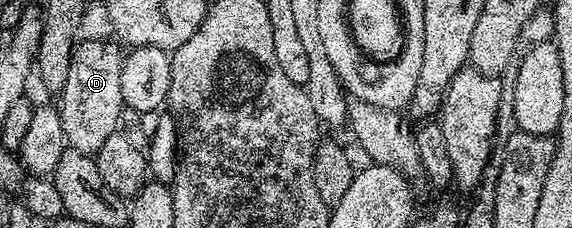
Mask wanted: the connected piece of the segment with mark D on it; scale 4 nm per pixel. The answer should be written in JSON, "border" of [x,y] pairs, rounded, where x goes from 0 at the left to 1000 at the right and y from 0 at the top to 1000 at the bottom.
{"border":[[[163,167],[157,184],[136,180],[117,368],[103,417],[103,496],[119,654],[157,684],[168,684],[180,632],[187,632],[187,596],[206,583],[212,496],[222,482],[215,439],[219,237],[213,206],[198,184],[182,184],[177,167]]]}

